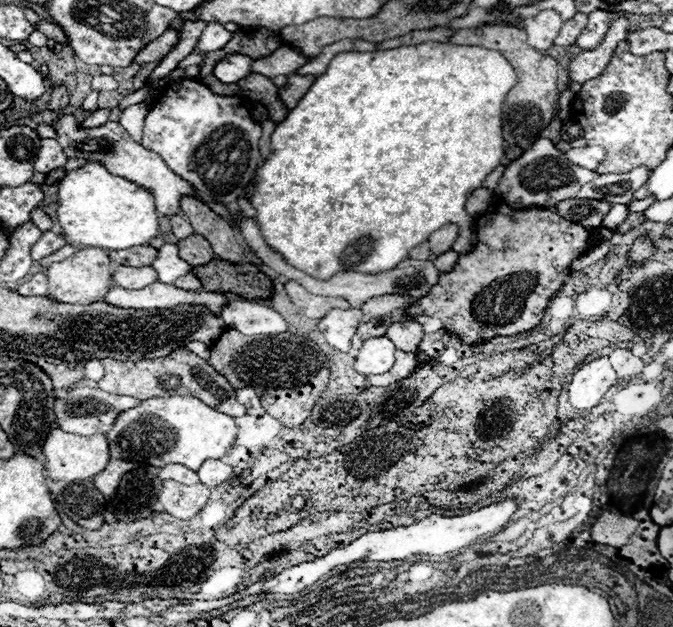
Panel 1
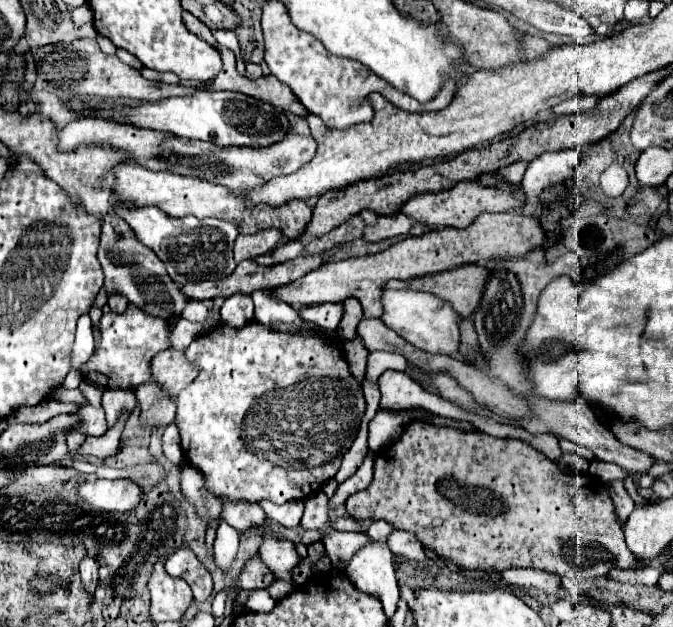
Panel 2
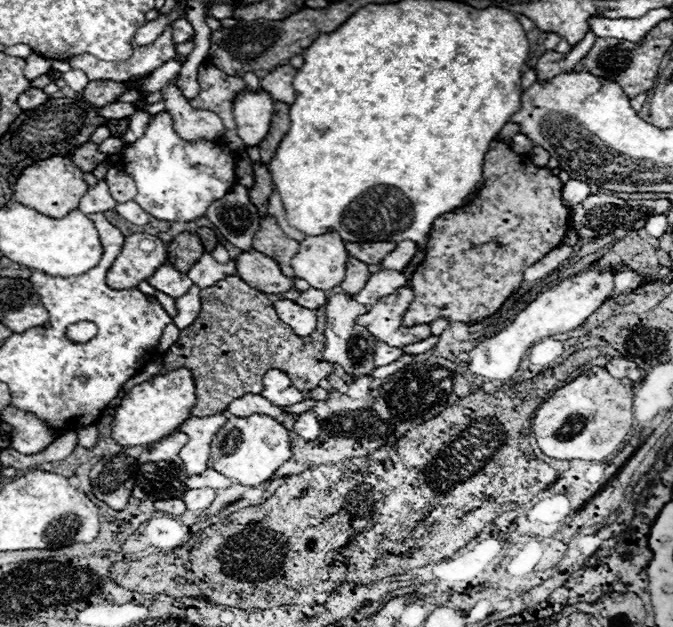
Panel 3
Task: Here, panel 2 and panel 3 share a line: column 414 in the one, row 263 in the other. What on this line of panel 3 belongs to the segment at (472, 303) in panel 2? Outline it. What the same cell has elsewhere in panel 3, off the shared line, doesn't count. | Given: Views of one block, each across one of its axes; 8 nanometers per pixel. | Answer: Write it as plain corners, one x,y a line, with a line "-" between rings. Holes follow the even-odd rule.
268,216
260,222
260,232
256,232
252,244
254,244
252,246
254,250
258,250
258,252
270,256
272,260
276,260
284,276
294,278
294,270
290,266
290,260
298,254
300,244
286,238
272,216

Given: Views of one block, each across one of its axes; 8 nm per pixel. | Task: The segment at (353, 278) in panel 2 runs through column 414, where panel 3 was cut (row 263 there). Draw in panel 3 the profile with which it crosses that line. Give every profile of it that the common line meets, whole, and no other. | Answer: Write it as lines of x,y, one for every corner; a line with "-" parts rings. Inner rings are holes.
242,252
236,258
236,276
240,276
250,288
256,288
264,294
280,294
294,286
292,278
286,278
276,260
260,252

